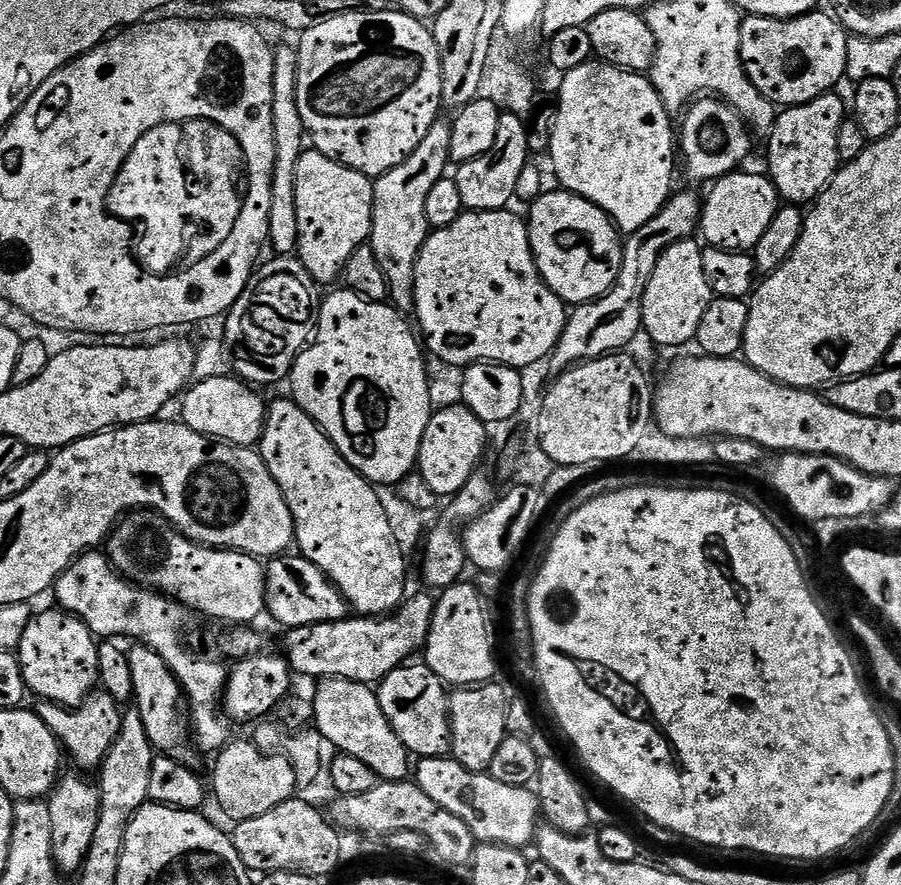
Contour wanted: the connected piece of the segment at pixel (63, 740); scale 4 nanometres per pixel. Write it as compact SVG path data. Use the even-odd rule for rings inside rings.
M96 690L78 708L64 708L61 704L51 704L49 700L40 700L37 705L34 708L36 716L42 718L56 735L67 757L69 754L80 768L99 769L122 730L124 712L115 698L108 692Z

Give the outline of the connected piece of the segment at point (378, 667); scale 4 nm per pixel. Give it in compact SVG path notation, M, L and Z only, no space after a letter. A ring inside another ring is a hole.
M425 593L407 597L389 618L349 616L338 622L287 629L286 635L288 637L284 640L283 655L297 677L316 676L317 681L326 680L330 677L342 677L348 681L356 681L359 684L369 686L378 684L393 670L405 665L415 651L417 653L420 649L423 649L424 643L428 639L436 601L431 593Z

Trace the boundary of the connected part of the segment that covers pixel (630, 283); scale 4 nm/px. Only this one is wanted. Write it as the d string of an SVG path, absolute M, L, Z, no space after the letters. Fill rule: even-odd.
M692 190L679 192L672 194L659 215L625 239L622 266L612 290L595 301L577 305L571 311L564 332L556 344L556 350L550 356L551 370L555 375L567 372L571 367L586 360L623 351L636 334L639 335L643 327L642 298L645 297L650 277L661 254L674 242L689 239L699 227L702 211L701 195Z

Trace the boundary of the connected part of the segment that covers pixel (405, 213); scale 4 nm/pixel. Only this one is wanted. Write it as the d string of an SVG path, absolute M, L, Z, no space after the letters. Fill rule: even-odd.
M437 118L416 149L401 164L394 166L394 170L375 177L372 185L374 210L370 247L378 258L378 266L382 266L382 274L386 274L391 303L404 314L411 313L416 306L416 263L430 231L426 198L434 182L445 179L447 172L444 171L450 168L451 138L451 123Z

